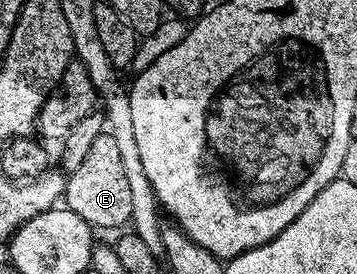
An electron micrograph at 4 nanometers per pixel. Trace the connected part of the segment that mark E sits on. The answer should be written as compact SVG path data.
M104 131L99 132L99 137L91 139L86 154L78 161L78 166L72 171L69 170L64 205L98 231L118 231L131 224L132 190L128 184L128 174L124 172L120 146L117 145L116 139L112 139L112 135Z

